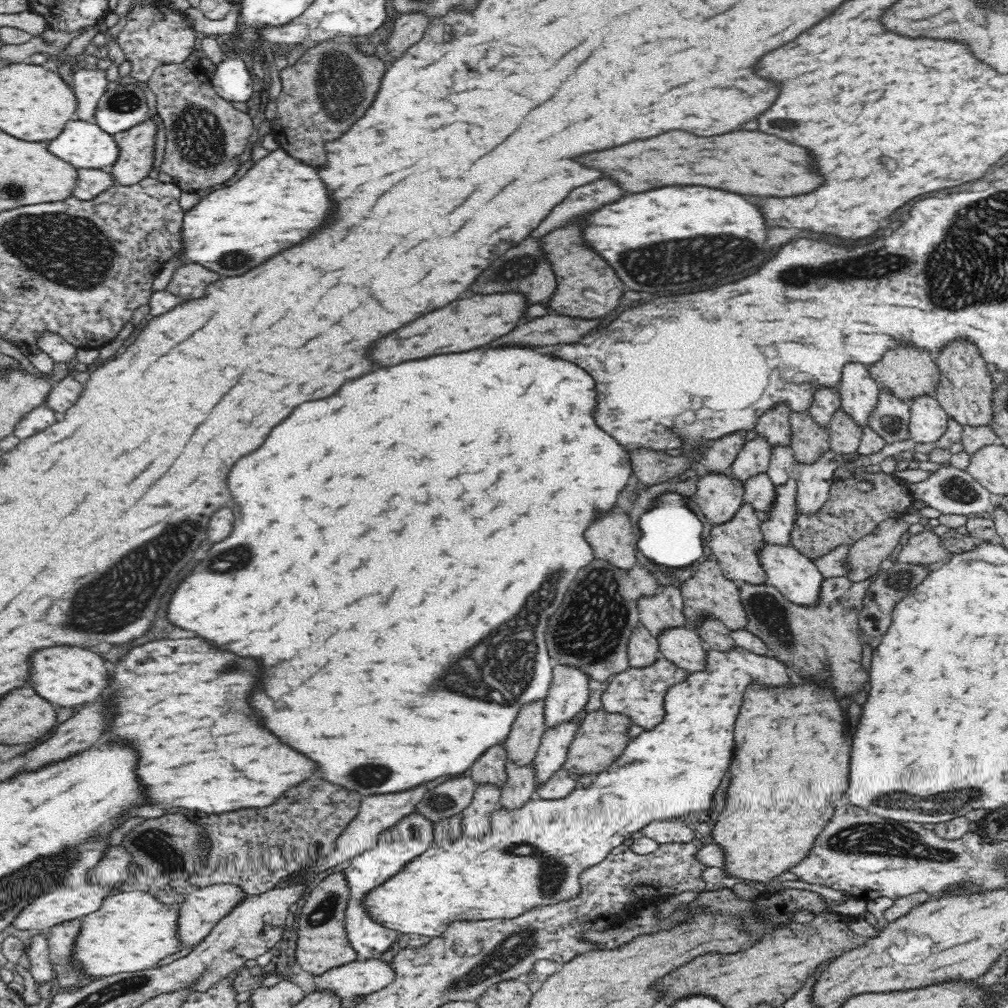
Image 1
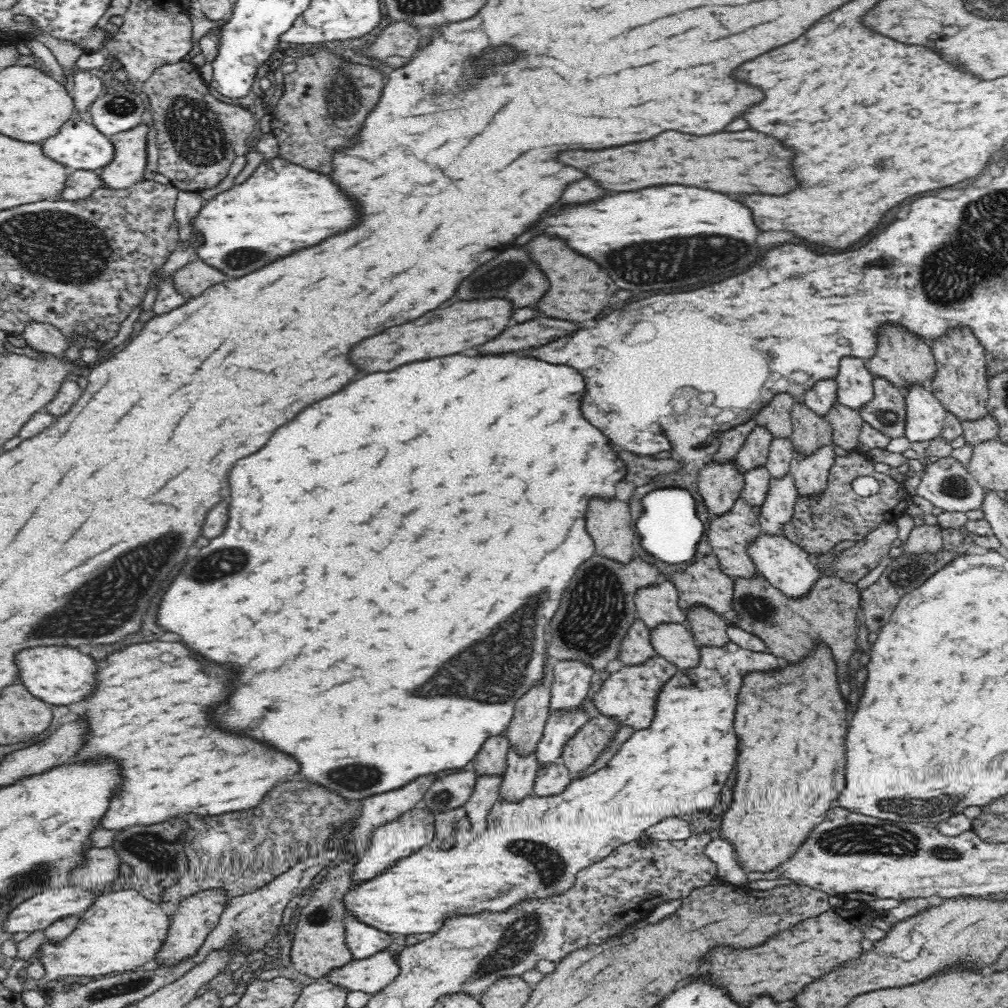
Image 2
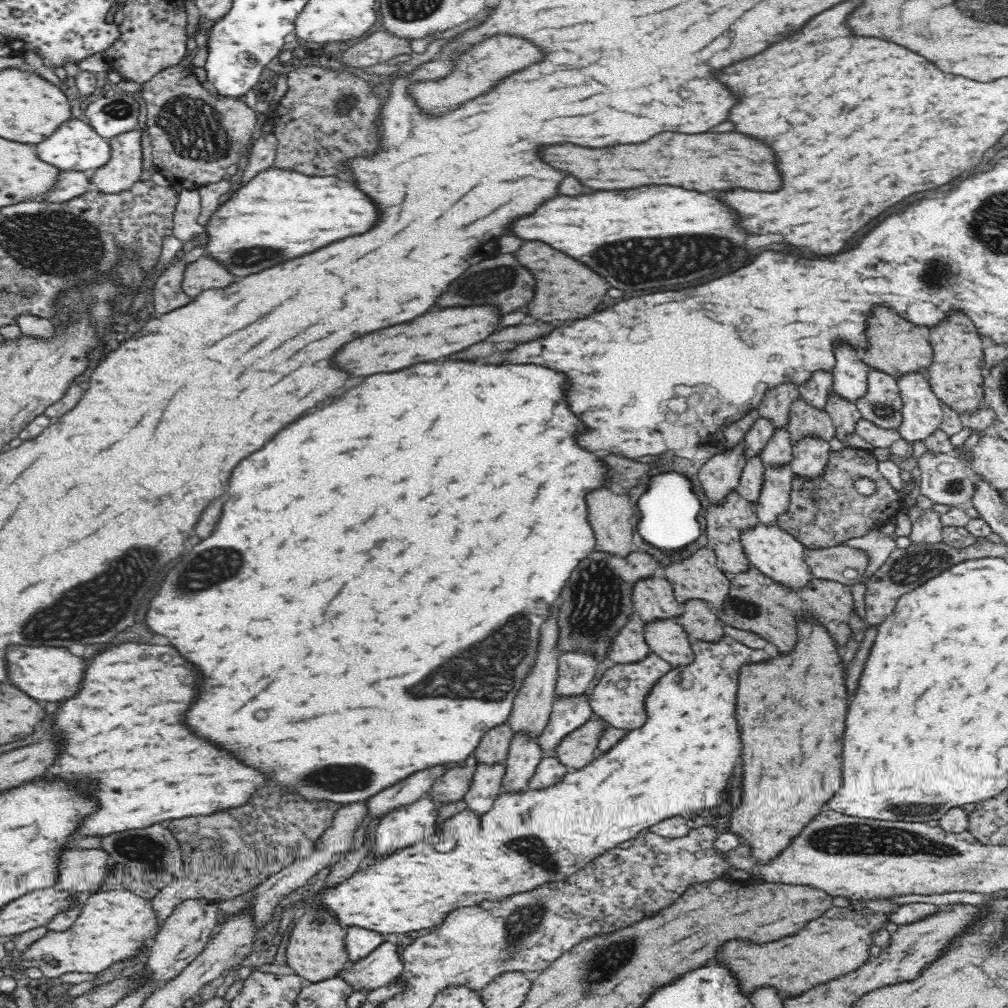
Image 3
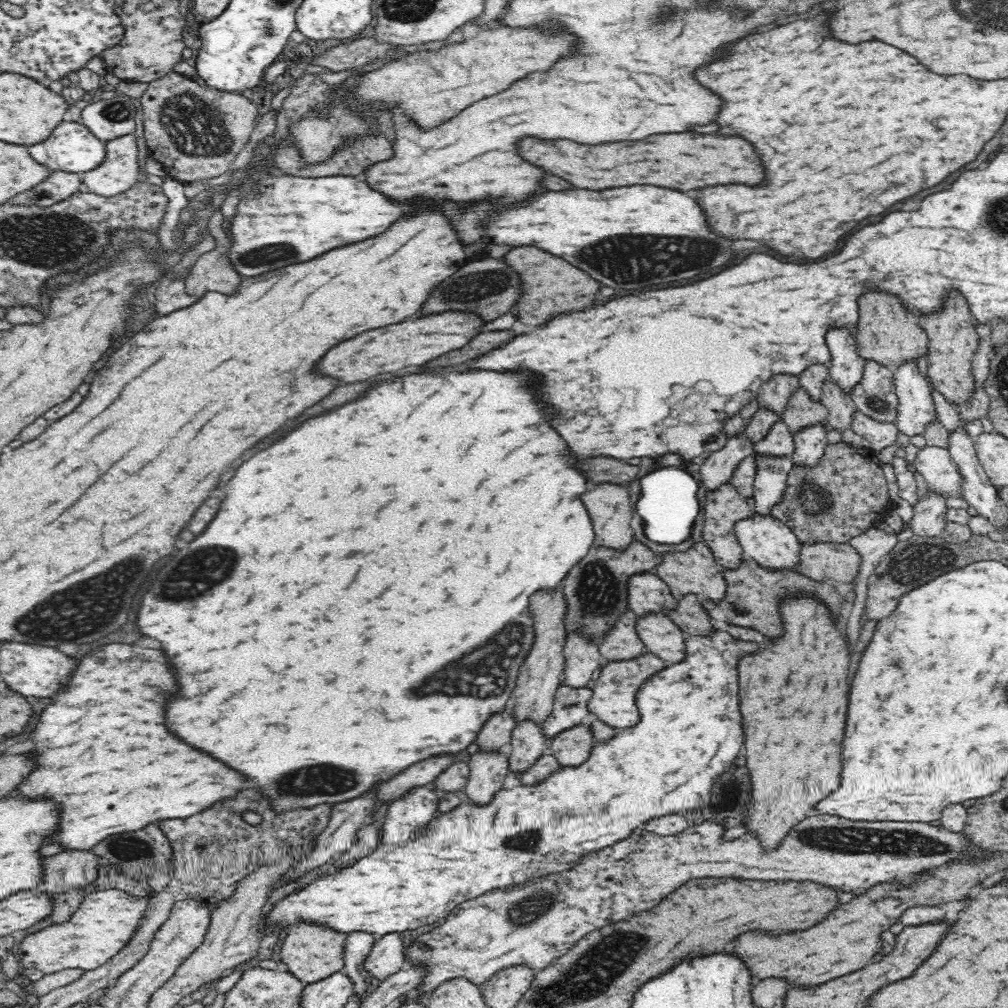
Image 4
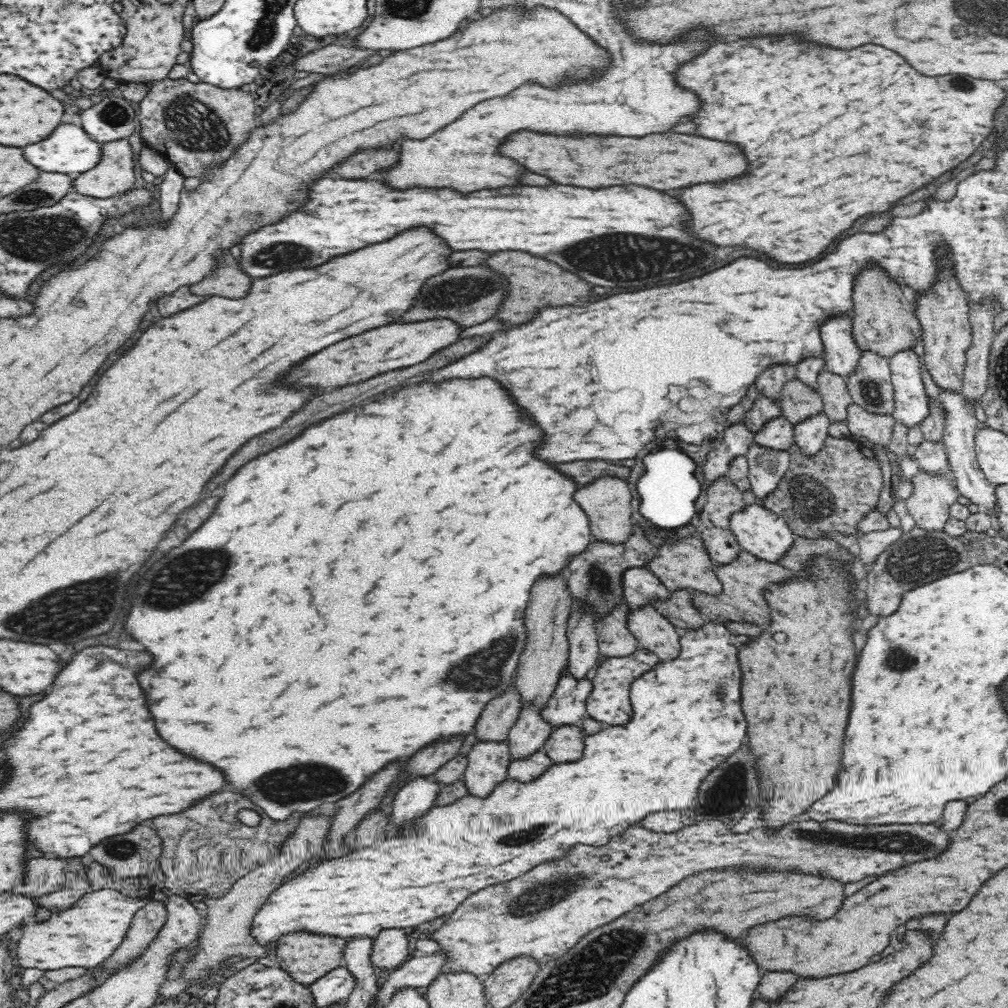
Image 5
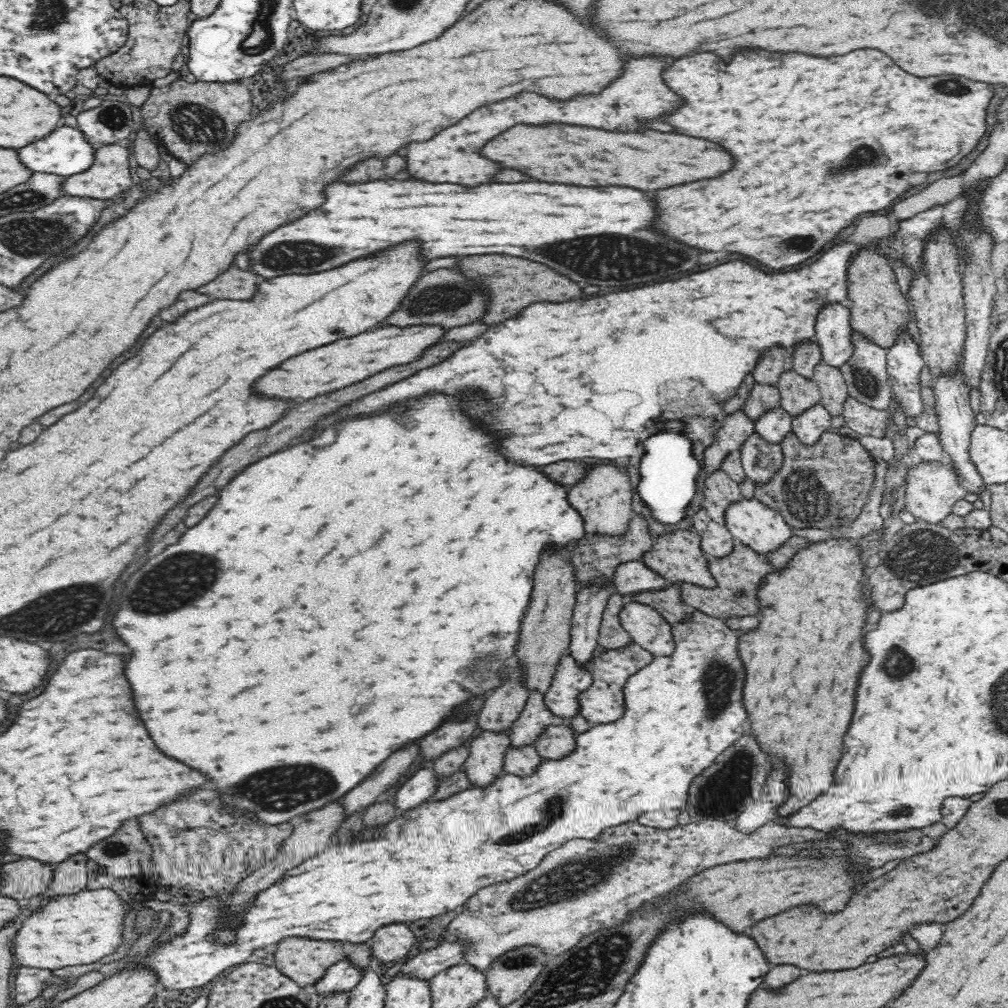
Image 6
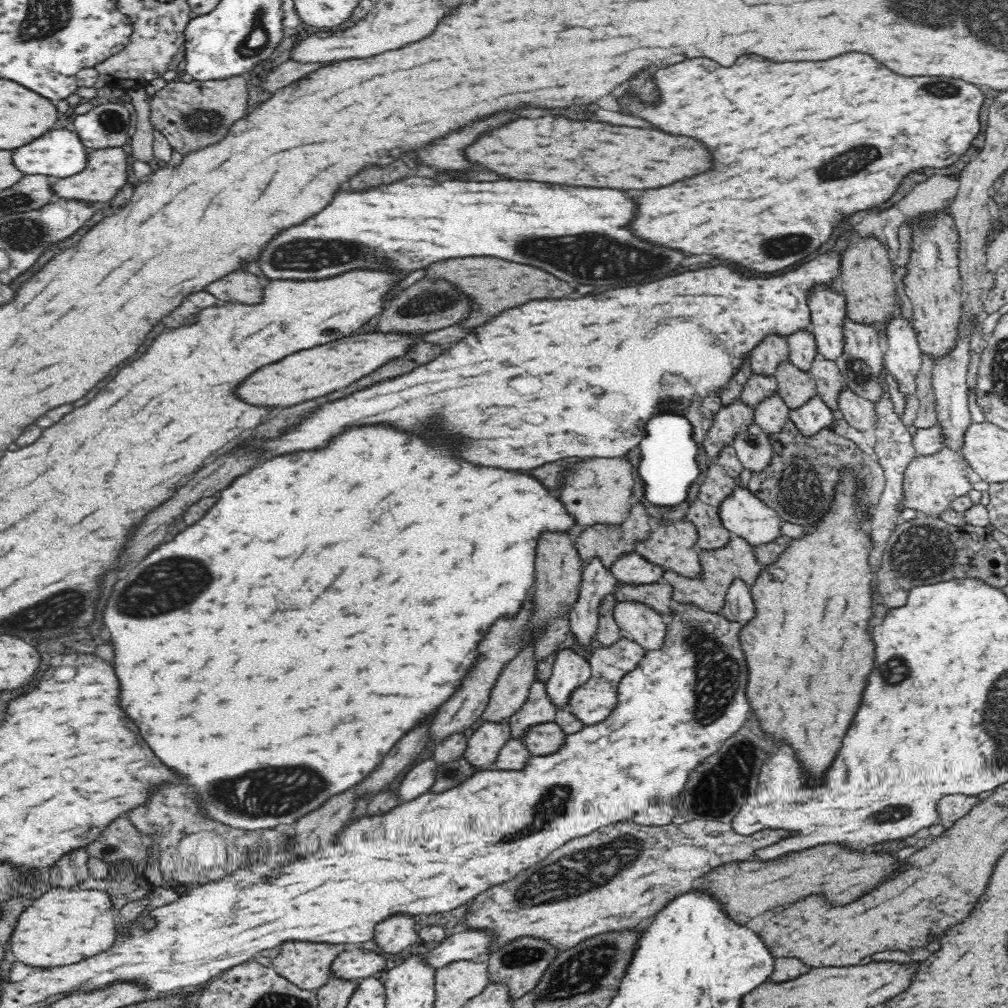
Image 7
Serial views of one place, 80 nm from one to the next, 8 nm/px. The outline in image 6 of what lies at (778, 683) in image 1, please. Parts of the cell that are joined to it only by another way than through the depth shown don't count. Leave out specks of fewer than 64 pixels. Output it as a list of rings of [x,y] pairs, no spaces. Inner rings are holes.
[[[692,609],[692,618],[688,622],[672,624],[672,633],[674,633],[674,643],[676,643],[674,652],[666,657],[654,655],[655,660],[648,667],[642,668],[640,672],[628,678],[628,682],[624,686],[624,701],[626,701],[624,717],[616,722],[592,725],[586,732],[578,734],[576,736],[576,750],[570,756],[566,756],[562,760],[545,759],[532,776],[504,774],[498,780],[494,780],[492,786],[488,786],[484,790],[470,786],[470,789],[464,790],[460,794],[454,794],[454,796],[450,796],[450,798],[446,798],[442,802],[430,800],[430,802],[422,804],[420,808],[416,808],[412,812],[400,813],[390,820],[388,824],[380,826],[382,834],[378,834],[378,838],[374,838],[374,842],[358,842],[358,846],[350,848],[354,852],[330,852],[328,850],[328,852],[324,852],[320,856],[320,862],[314,862],[314,860],[304,862],[302,866],[298,866],[298,878],[282,878],[276,886],[266,890],[257,899],[256,906],[246,910],[240,918],[234,918],[232,923],[237,926],[239,937],[239,942],[236,944],[219,946],[219,944],[213,944],[210,941],[212,934],[218,930],[218,926],[226,924],[225,916],[219,910],[220,902],[222,902],[220,897],[204,899],[200,903],[192,904],[188,906],[193,923],[190,926],[188,935],[178,938],[170,944],[162,944],[160,948],[155,948],[155,944],[152,944],[147,953],[144,955],[140,954],[132,964],[126,964],[125,968],[135,967],[138,963],[146,963],[146,965],[150,965],[158,973],[163,988],[166,988],[166,990],[184,990],[185,988],[211,985],[214,978],[218,974],[222,974],[224,970],[228,970],[230,966],[244,964],[247,960],[252,959],[252,951],[258,948],[273,949],[286,936],[310,936],[314,940],[338,940],[350,943],[370,942],[377,934],[377,931],[383,927],[391,925],[409,926],[416,920],[428,920],[428,918],[452,912],[458,906],[463,905],[470,896],[474,896],[478,890],[486,888],[485,886],[523,876],[528,871],[533,870],[534,867],[538,867],[542,859],[548,854],[564,846],[565,842],[578,838],[598,842],[602,832],[605,832],[607,829],[626,825],[626,822],[636,821],[642,814],[652,812],[652,810],[662,810],[662,808],[670,808],[670,810],[674,810],[674,808],[684,809],[684,806],[688,804],[688,792],[690,792],[690,786],[694,784],[694,780],[706,768],[710,768],[720,754],[724,754],[730,746],[734,746],[746,732],[746,710],[742,706],[742,682],[744,682],[745,678],[745,669],[738,652],[738,643],[740,638],[742,638],[743,631],[732,630],[725,625],[724,620],[708,617],[697,609]],[[688,688],[692,688],[692,692],[686,696]],[[686,698],[690,700],[690,704],[686,704]]]

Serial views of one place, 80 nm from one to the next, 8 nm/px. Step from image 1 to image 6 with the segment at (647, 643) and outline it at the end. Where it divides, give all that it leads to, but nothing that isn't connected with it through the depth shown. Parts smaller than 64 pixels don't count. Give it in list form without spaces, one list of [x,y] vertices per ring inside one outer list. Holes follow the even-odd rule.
[[[618,592],[610,594],[599,626],[598,644],[603,650],[624,650],[633,644],[633,637],[622,626],[620,614],[627,602]]]

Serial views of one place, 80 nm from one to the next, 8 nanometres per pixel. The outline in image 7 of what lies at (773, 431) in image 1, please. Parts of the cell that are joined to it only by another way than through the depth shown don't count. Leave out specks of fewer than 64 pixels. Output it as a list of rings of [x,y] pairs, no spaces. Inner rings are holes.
[[[766,338],[762,346],[750,354],[749,361],[753,374],[775,378],[776,370],[782,362],[789,362],[790,347],[786,338]]]

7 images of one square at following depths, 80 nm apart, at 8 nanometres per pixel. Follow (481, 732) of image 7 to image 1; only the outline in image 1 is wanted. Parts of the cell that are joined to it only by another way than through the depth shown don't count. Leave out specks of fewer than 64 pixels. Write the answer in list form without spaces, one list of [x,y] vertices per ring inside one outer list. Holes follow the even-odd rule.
[[[477,786],[472,802],[461,812],[461,833],[466,838],[484,838],[492,828],[493,814],[500,808],[501,791],[495,786]]]

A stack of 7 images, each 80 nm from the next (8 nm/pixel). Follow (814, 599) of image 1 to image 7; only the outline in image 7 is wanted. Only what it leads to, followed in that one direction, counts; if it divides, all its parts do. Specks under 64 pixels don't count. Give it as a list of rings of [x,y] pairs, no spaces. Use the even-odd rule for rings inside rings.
[[[738,484],[734,494],[722,502],[720,517],[723,526],[726,527],[733,537],[744,539],[753,547],[769,545],[770,542],[777,541],[782,537],[783,521],[772,507],[768,506],[762,499],[756,498],[748,488]]]

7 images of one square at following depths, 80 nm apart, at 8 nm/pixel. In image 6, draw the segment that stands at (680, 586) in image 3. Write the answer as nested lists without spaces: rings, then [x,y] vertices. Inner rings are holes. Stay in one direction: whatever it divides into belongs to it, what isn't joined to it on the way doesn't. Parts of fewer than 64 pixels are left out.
[[[679,529],[669,534],[662,534],[654,539],[652,552],[646,552],[642,560],[648,568],[659,574],[671,586],[693,584],[706,590],[716,590],[718,581],[710,573],[708,557],[700,546],[701,538],[692,529]]]

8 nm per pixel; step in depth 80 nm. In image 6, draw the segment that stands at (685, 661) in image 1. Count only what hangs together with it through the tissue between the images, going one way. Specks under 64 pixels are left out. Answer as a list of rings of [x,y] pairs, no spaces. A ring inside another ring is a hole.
[[[628,602],[620,614],[620,622],[626,631],[630,633],[630,636],[633,637],[633,642],[650,651],[653,655],[666,657],[674,652],[676,643],[674,643],[672,624],[654,607],[638,602]]]

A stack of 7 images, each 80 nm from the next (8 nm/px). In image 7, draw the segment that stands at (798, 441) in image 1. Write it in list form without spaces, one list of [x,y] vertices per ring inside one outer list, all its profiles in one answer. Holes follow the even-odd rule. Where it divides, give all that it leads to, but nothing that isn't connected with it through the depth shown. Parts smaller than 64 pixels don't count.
[[[790,362],[778,366],[775,379],[780,399],[790,411],[801,409],[819,396],[813,375],[798,370]]]

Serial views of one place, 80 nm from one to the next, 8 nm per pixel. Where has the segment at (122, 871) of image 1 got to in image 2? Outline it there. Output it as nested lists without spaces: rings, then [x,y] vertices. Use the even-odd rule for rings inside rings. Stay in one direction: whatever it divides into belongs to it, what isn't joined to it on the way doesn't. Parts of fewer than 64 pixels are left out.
[[[112,846],[88,850],[87,864],[73,873],[71,885],[89,888],[93,892],[106,892],[118,878],[123,878],[120,852]]]

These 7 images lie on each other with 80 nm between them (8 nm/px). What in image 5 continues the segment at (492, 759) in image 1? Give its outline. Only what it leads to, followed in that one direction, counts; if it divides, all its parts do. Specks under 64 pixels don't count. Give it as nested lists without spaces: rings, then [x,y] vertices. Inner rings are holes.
[[[514,688],[509,689],[504,696],[486,706],[478,718],[474,732],[476,738],[479,742],[507,742],[521,710],[519,694]]]

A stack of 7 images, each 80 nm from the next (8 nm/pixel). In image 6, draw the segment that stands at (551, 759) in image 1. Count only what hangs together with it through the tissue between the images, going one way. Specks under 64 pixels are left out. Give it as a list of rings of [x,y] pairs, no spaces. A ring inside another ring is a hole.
[[[569,654],[562,657],[563,660],[554,674],[554,682],[543,698],[546,710],[555,717],[557,723],[580,715],[580,694],[584,694],[593,682],[591,673],[576,667]]]

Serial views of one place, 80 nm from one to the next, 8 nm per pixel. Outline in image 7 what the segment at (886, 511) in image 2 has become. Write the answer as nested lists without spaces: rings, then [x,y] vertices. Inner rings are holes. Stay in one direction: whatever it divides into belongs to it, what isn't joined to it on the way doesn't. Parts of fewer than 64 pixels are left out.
[[[792,423],[784,426],[780,434],[768,434],[774,446],[776,457],[772,466],[762,473],[753,474],[748,489],[758,499],[778,511],[783,522],[790,522],[804,527],[806,530],[816,527],[833,509],[837,486],[840,485],[842,474],[847,473],[854,478],[853,502],[855,510],[861,510],[866,492],[869,488],[869,466],[864,462],[864,454],[854,444],[832,428],[820,430],[816,436],[802,436]]]

